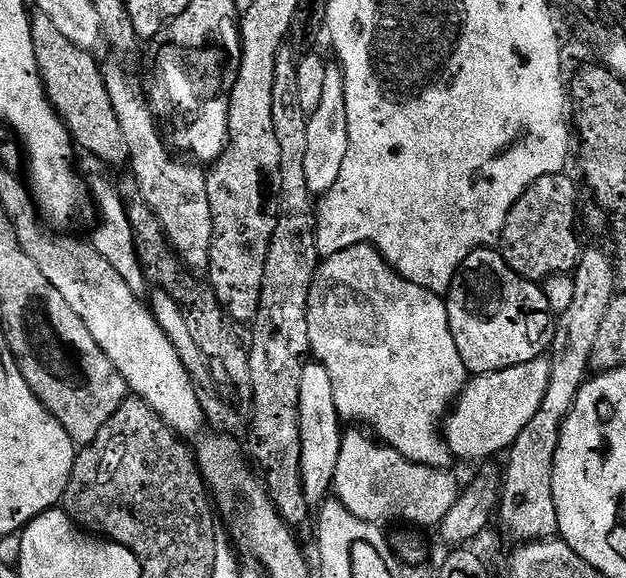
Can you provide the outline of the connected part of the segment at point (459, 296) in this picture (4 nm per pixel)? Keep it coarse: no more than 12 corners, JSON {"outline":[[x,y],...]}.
{"outline":[[476,249],[446,300],[469,374],[551,350],[543,288]]}

